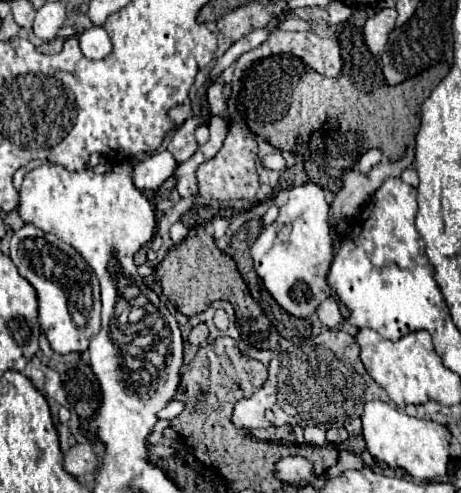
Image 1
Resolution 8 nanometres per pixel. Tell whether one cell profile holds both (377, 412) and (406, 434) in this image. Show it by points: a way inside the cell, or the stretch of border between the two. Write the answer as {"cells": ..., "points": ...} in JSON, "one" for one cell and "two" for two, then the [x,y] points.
{"cells":"one","points":[[394,418]]}

